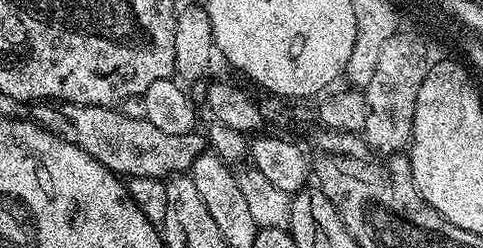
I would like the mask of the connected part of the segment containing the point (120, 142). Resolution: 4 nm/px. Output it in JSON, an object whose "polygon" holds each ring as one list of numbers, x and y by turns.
{"polygon":[[41,101,30,109,31,120,43,129,51,129,64,141,85,149,98,163,125,178,171,178,191,170,194,159,206,149,203,132,193,131,186,135,166,135,144,117,130,118,119,108,107,105,79,105,78,103]]}

